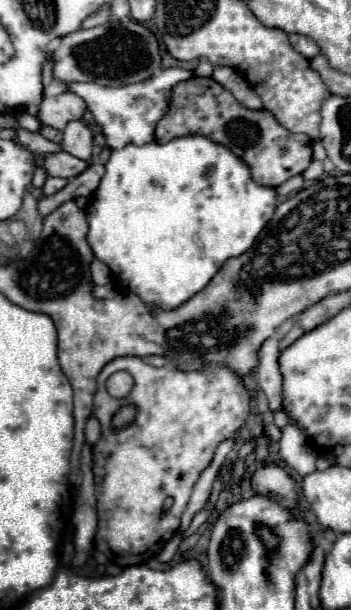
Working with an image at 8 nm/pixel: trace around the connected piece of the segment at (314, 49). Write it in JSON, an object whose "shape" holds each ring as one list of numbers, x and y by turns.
{"shape":[[293,33,293,35,291,35,291,45,293,45,295,51,299,51,299,53,301,53,303,57,307,57,307,59,319,55,319,47,317,47,317,43,315,43,311,37,303,37,303,35]]}

